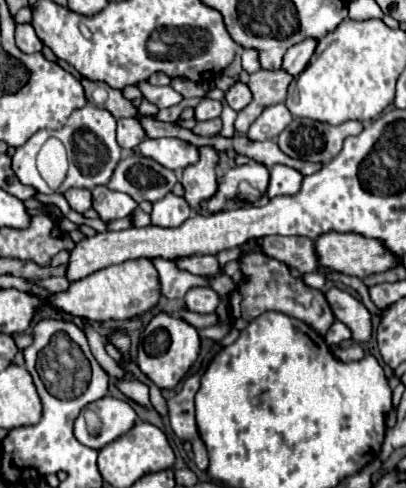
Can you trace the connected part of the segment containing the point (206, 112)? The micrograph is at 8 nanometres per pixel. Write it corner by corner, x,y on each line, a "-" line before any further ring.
200,100
200,104
194,108
196,120
212,120
222,114
222,102
220,100

